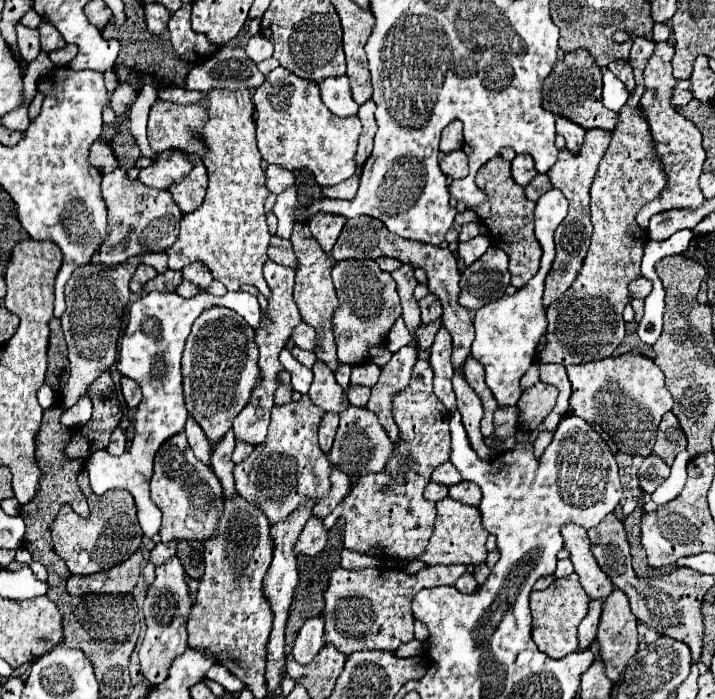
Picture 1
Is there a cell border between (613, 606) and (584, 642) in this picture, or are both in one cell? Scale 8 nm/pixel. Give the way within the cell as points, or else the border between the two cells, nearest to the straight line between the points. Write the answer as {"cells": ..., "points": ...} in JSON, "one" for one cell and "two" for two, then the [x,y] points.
{"cells":"two","points":[[596,644],[598,625],[600,622],[603,601]]}

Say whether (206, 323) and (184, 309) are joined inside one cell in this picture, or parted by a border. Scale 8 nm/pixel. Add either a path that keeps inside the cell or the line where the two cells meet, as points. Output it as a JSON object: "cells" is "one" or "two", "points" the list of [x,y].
{"cells":"two","points":[[185,400],[182,387],[182,355],[195,320],[206,309],[220,306],[230,308],[239,313],[239,316],[242,316],[255,329]]}

